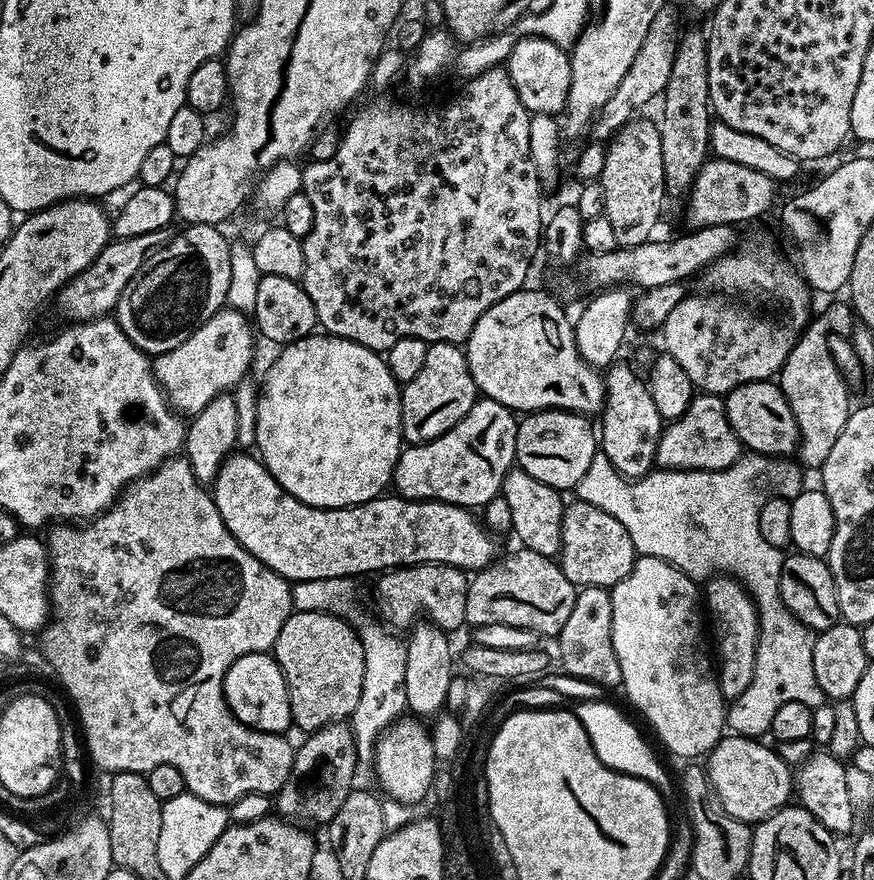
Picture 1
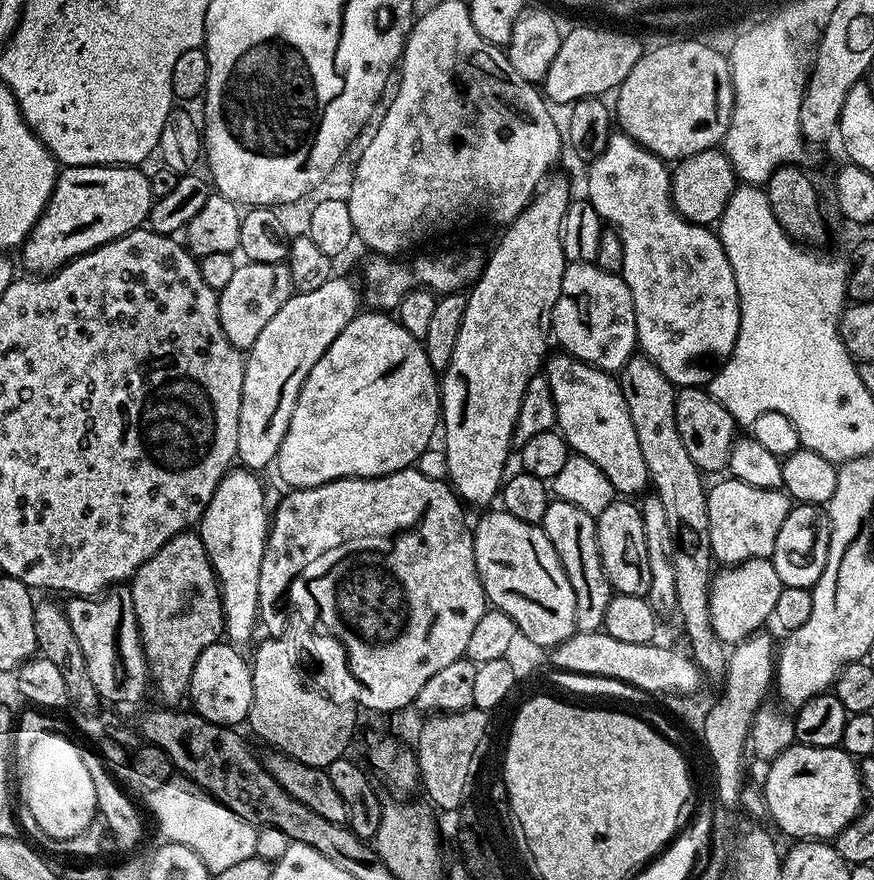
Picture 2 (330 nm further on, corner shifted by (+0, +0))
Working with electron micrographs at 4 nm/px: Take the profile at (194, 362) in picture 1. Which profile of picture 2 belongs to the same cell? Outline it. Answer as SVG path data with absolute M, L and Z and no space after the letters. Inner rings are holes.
M266 262L237 263L230 282L219 289L220 321L222 330L230 342L241 350L254 346L258 334L266 327L266 322L282 310L282 306L294 294L292 278L287 263L267 264Z

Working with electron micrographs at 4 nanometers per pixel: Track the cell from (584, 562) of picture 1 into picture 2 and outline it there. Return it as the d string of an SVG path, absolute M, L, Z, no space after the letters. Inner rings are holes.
M613 499L606 510L602 510L596 517L596 537L598 538L598 554L602 558L602 568L613 589L622 596L647 597L652 579L650 578L650 554L646 550L646 526L639 507L631 499Z

